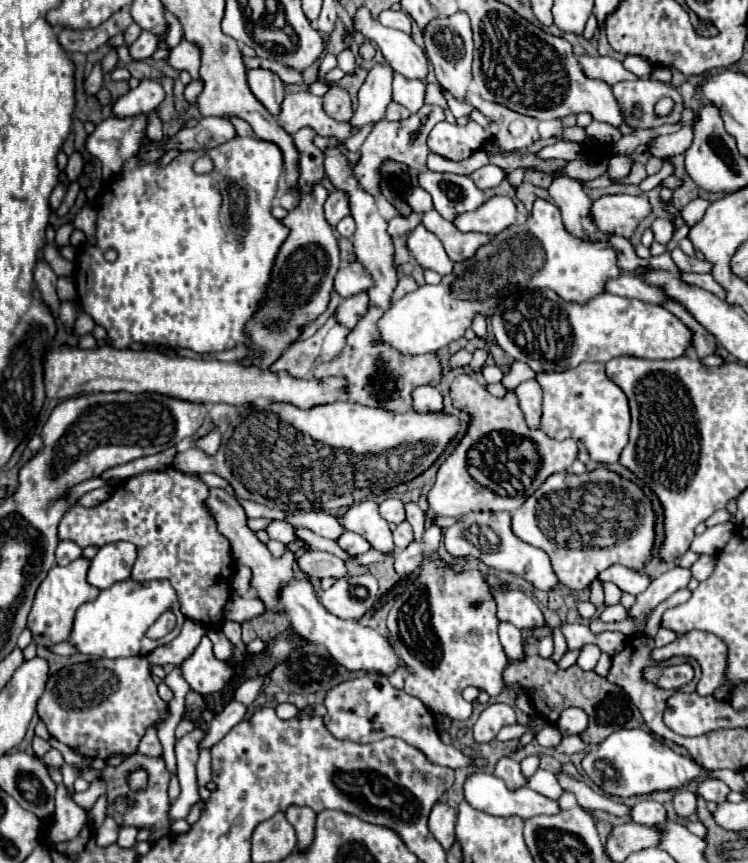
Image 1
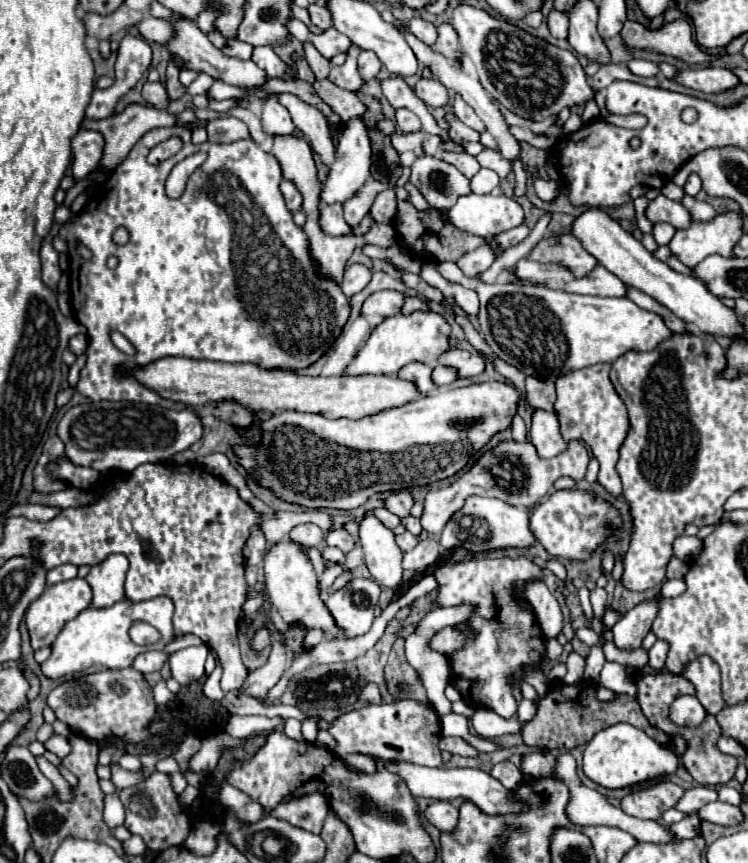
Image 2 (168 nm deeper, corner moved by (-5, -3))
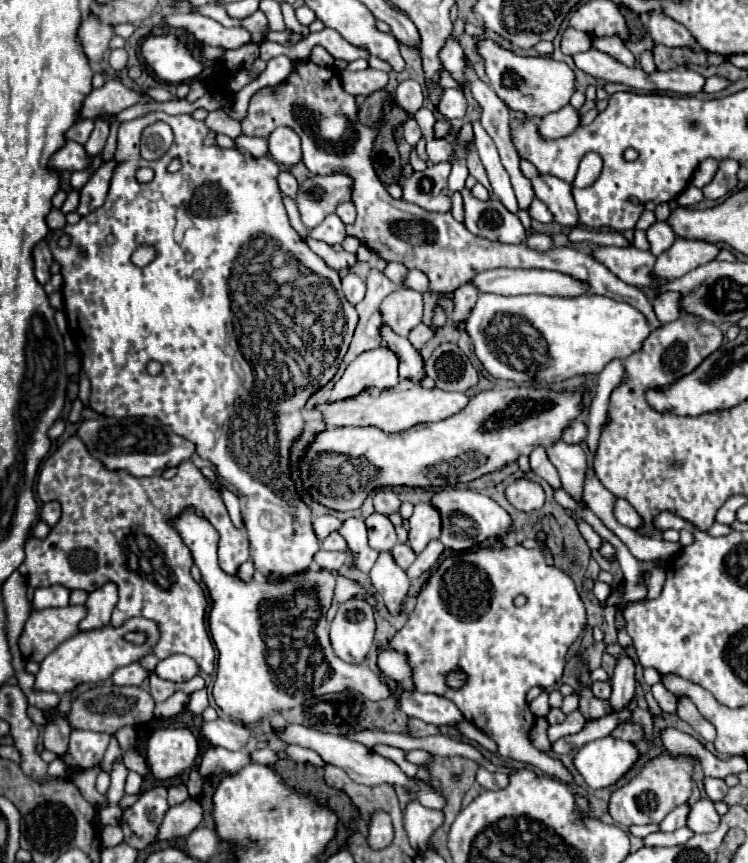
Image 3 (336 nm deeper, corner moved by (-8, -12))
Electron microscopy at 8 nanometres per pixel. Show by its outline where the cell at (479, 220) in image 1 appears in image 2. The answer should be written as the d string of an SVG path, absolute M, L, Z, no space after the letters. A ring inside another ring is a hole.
M468 195L448 209L448 221L464 233L494 237L522 225L522 207L504 195Z

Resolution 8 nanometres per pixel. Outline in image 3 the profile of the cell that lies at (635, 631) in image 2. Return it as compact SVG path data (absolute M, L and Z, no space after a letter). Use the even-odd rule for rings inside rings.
M621 656L617 660L617 668L615 668L611 686L613 686L613 694L609 698L611 712L621 712L627 708L627 704L635 696L635 666L633 666L631 658Z

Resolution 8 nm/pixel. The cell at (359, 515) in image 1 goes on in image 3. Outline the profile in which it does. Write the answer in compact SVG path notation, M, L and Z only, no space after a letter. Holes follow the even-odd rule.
M381 552L373 570L371 570L371 582L375 590L383 596L383 604L389 610L389 614L397 616L403 612L407 592L409 592L409 578L405 570L401 570L391 552Z

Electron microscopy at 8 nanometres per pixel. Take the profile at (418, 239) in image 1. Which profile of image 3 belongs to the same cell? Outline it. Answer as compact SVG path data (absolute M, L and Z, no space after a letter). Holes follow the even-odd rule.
M479 294L465 330L485 370L493 378L513 382L563 382L577 374L601 372L611 360L625 360L651 332L639 310L599 294L569 298Z

